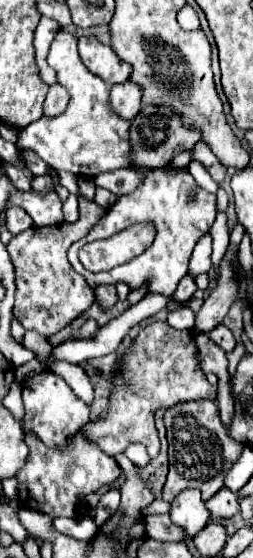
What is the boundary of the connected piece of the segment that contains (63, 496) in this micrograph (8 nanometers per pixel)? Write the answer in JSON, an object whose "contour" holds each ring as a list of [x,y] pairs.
{"contour":[[[84,432],[76,436],[66,450],[48,450],[38,438],[26,436],[30,454],[26,466],[16,474],[18,502],[22,508],[32,508],[48,516],[74,516],[80,496],[98,490],[104,484],[112,484],[120,474],[120,466],[112,456],[106,456],[94,444],[84,440]]]}

